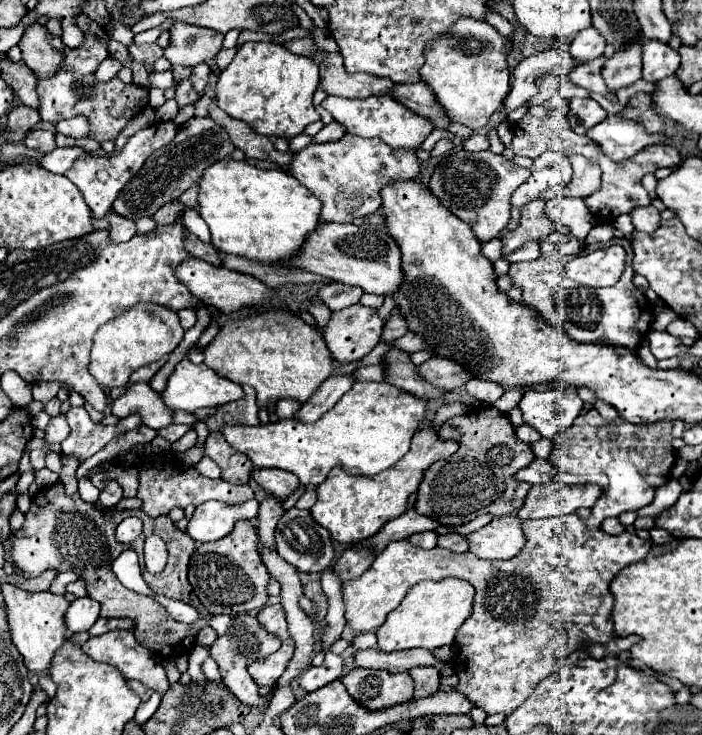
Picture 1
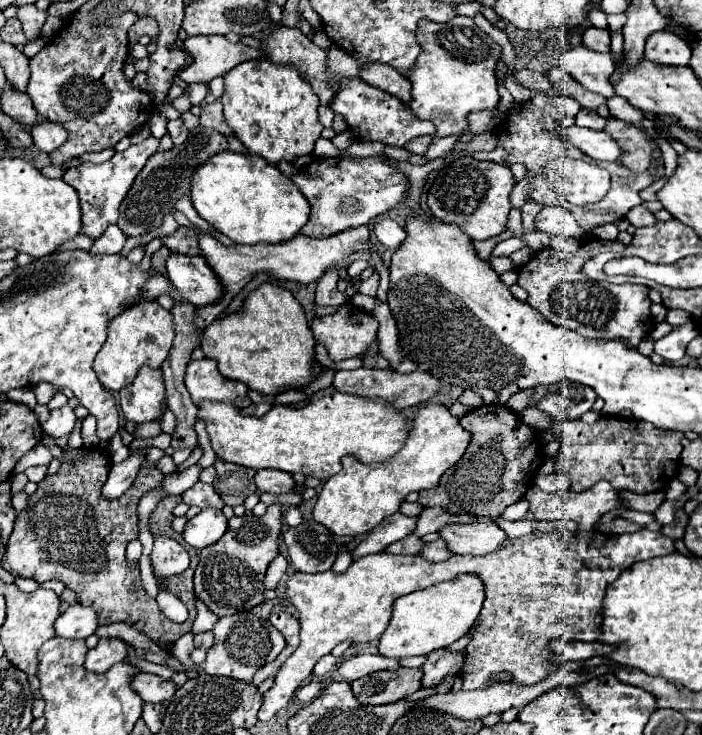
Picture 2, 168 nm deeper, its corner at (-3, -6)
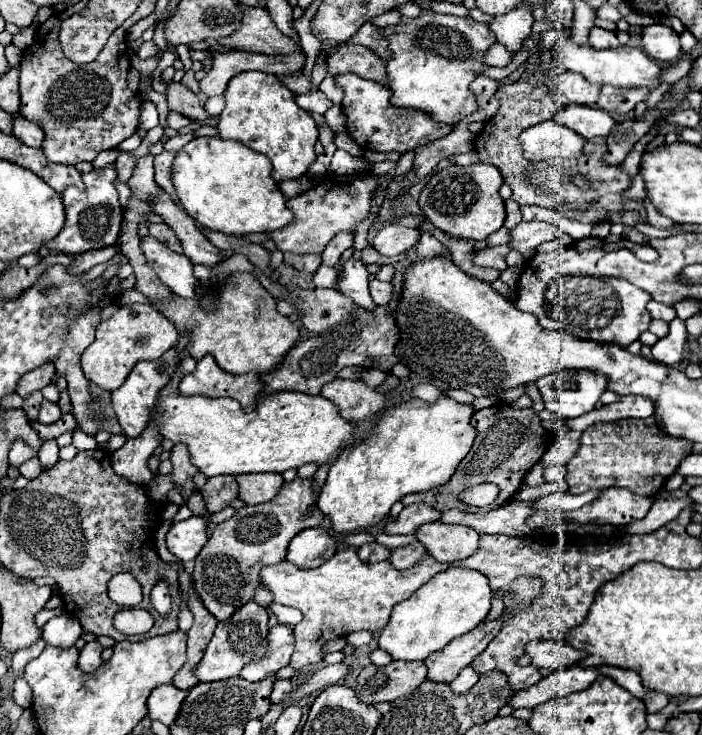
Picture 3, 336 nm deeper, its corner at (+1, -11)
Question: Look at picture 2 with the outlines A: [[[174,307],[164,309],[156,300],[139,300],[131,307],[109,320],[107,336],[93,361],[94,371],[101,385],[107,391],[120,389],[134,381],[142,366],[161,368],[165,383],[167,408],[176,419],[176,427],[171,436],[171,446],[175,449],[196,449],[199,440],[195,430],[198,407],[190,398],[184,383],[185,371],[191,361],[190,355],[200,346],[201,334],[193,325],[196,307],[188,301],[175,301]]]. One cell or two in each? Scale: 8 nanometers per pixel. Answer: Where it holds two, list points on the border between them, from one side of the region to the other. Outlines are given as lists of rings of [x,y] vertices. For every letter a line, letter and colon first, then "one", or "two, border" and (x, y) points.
A: two, border (170, 311), (174, 326), (174, 337), (167, 357), (161, 363), (161, 367)

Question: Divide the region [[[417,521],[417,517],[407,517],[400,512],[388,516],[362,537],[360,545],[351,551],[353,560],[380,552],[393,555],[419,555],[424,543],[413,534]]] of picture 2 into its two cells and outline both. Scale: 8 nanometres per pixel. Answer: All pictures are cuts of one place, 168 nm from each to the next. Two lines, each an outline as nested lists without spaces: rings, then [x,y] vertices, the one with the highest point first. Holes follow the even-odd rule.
[[[400,512],[388,516],[370,533],[362,537],[360,545],[351,551],[353,560],[363,555],[384,552],[384,549],[395,541],[413,534],[417,526],[417,517],[407,517]]]
[[[414,534],[407,535],[400,539],[400,541],[395,541],[391,545],[388,545],[384,549],[384,553],[393,555],[419,555],[421,547],[424,546],[423,541],[416,537]]]

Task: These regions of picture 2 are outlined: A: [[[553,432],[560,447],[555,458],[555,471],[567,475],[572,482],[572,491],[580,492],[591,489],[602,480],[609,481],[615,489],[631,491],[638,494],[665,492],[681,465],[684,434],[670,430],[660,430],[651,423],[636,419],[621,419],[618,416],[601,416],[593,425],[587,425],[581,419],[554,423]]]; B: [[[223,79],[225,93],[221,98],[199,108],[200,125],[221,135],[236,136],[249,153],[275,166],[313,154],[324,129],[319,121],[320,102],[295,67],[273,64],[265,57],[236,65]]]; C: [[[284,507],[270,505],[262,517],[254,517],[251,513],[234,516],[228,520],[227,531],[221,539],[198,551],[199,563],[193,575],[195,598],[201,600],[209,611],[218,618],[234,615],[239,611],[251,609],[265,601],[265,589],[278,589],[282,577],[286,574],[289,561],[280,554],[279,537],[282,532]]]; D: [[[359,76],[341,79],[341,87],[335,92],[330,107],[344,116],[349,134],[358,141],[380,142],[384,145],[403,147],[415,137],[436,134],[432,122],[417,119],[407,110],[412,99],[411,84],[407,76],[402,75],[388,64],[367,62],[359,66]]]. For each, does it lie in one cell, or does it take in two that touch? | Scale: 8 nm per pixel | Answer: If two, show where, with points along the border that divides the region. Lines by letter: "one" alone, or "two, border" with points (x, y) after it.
A: one
B: two, border (219, 100), (225, 122), (233, 134)
C: two, border (279, 554), (267, 567), (262, 581), (265, 588)
D: two, border (358, 76), (381, 90), (395, 95), (406, 104)

